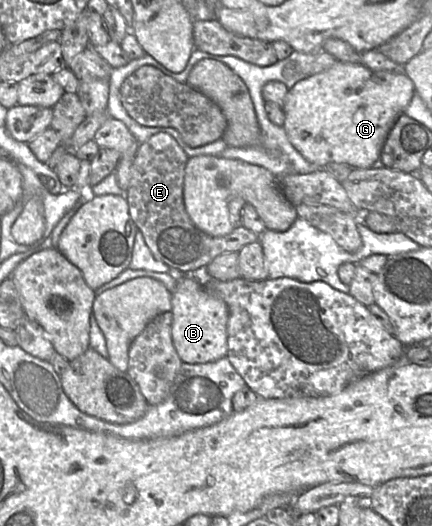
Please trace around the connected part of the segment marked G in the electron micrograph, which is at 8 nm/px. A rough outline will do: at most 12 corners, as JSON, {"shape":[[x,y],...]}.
{"shape":[[337,60],[288,90],[310,163],[374,167],[414,95],[405,73]]}

